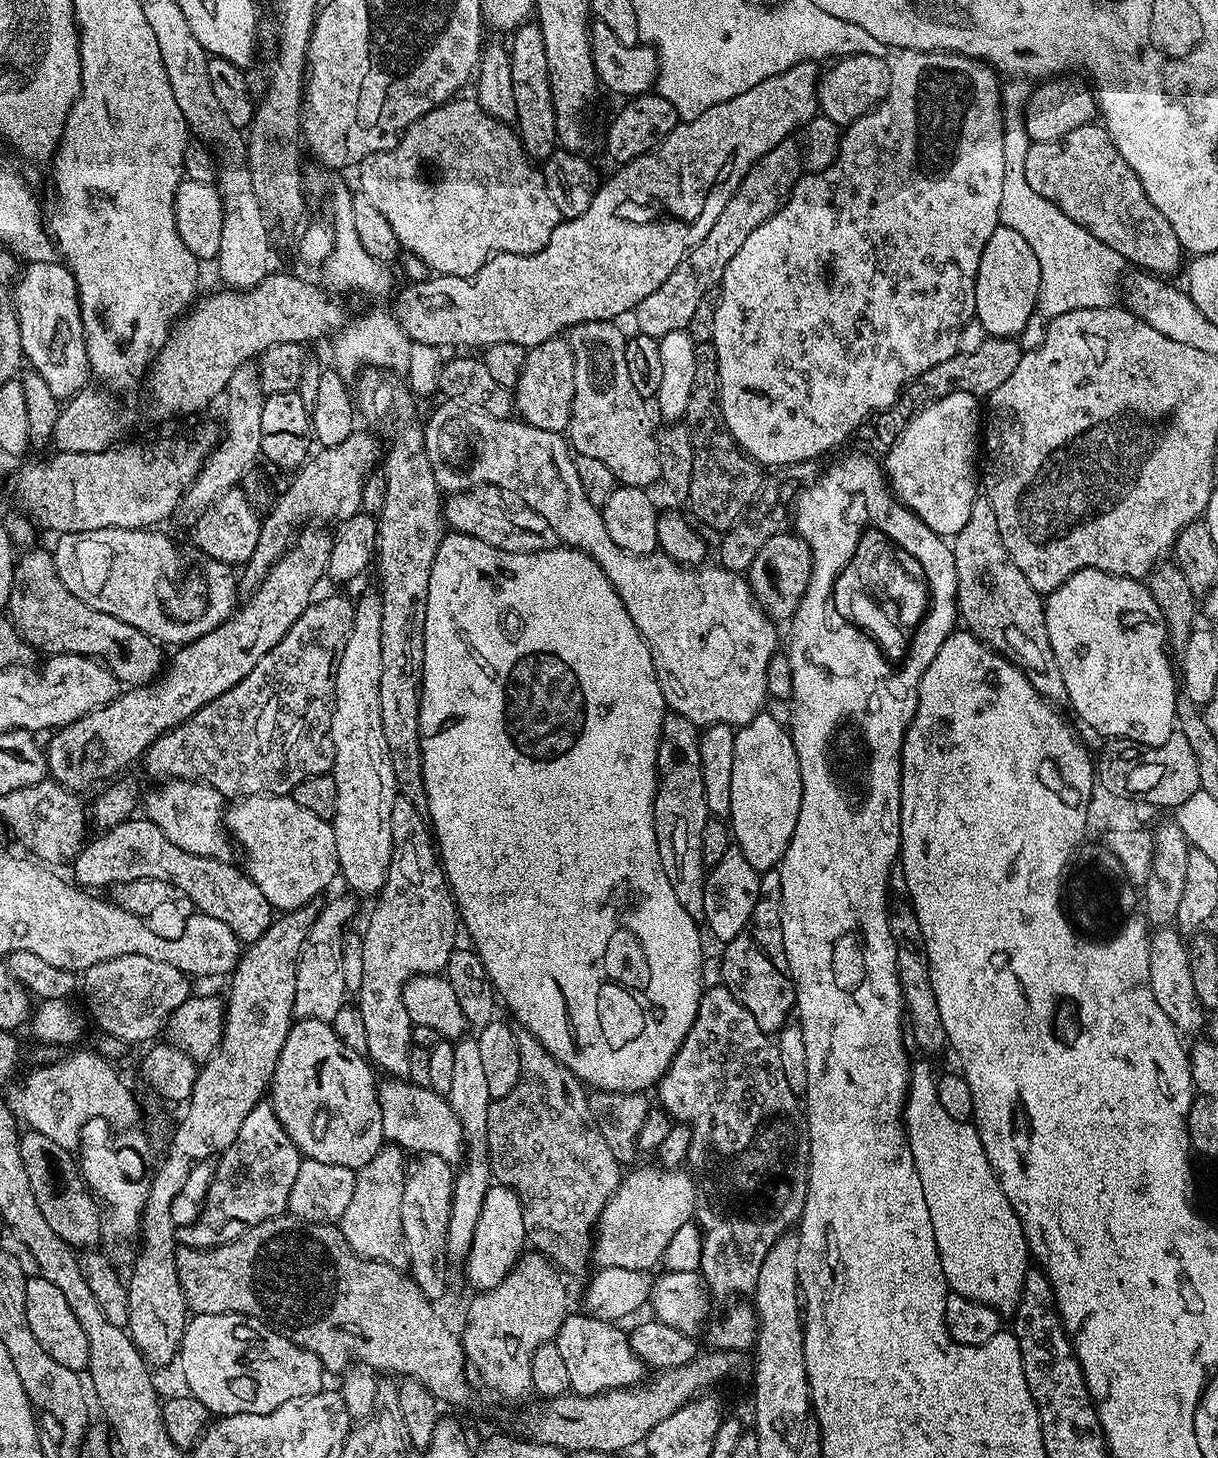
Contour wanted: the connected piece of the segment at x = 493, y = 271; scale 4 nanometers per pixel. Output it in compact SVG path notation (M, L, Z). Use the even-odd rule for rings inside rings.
M812 62L795 64L790 66L785 72L774 74L758 86L750 86L746 94L738 94L738 98L730 98L730 102L718 102L718 106L710 106L710 110L702 110L698 118L686 120L677 123L676 129L660 143L657 148L634 158L628 164L619 165L615 170L616 173L606 179L599 185L593 194L592 201L582 214L573 220L561 219L560 225L550 234L550 242L540 252L534 254L506 254L498 252L491 256L478 271L469 276L441 276L433 275L431 278L425 278L409 283L409 288L404 288L400 292L400 297L396 300L394 315L396 321L402 326L402 330L408 335L408 339L413 345L420 344L457 344L460 350L483 350L489 348L491 344L517 344L526 350L538 346L548 339L554 339L561 334L567 333L576 324L585 324L586 322L598 322L599 320L615 321L616 316L626 317L639 306L648 294L654 293L662 282L674 273L674 268L691 251L694 250L700 242L707 238L710 228L717 222L718 216L722 214L726 207L726 202L730 201L732 192L738 190L739 184L747 176L747 172L762 158L770 149L778 146L788 137L793 135L795 128L803 129L813 117L817 115L818 105L816 103L816 85L818 83L817 65Z

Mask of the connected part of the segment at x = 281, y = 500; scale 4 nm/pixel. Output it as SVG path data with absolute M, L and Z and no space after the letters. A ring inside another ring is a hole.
M356 428L353 429L352 433L346 441L340 442L338 446L328 447L328 448L320 448L307 462L300 465L298 471L295 473L296 476L293 478L292 481L288 484L288 489L285 490L284 493L281 494L280 497L273 499L271 501L270 507L263 513L261 522L260 522L260 533L258 534L258 546L254 546L254 554L250 554L250 558L248 559L248 563L243 565L242 572L244 572L244 577L241 575L238 580L239 587L241 589L245 588L245 593L251 594L256 591L256 588L259 587L260 583L266 578L268 572L271 570L273 566L282 558L284 555L287 554L288 549L290 547L290 538L295 537L297 533L300 532L302 528L307 525L311 525L313 522L326 522L322 520L336 520L335 522L343 522L349 520L350 517L357 515L361 511L361 504L363 502L363 490L365 481L371 476L372 473L377 471L378 465L381 463L383 459L384 453L384 446L381 442L381 439L371 431L368 431L364 428Z

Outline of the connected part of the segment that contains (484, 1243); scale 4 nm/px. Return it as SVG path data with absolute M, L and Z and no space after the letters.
M491 1185L483 1199L482 1214L475 1227L474 1242L464 1259L466 1276L477 1291L488 1291L501 1284L502 1278L513 1268L525 1251L527 1236L522 1218L521 1200L509 1187Z

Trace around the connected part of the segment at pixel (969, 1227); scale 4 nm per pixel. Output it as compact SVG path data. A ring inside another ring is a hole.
M924 1068L911 1073L904 1102L904 1130L908 1134L908 1145L918 1178L922 1178L922 1194L926 1194L926 1210L930 1210L934 1242L938 1242L938 1254L942 1258L942 1274L946 1274L946 1282L955 1295L990 1306L1001 1314L1015 1313L1030 1267L1030 1253L1022 1222L1018 1214L1014 1214L996 1171L986 1158L975 1123L958 1122L958 1118L950 1118L950 1114L946 1114L942 1102L938 1102L936 1082L937 1077L931 1076Z

